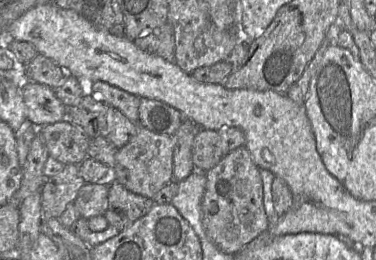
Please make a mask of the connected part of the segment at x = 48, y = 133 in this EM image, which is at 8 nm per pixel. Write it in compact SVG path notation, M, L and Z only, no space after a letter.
M65 119L38 129L49 156L60 163L79 165L88 157L91 138L81 127Z

